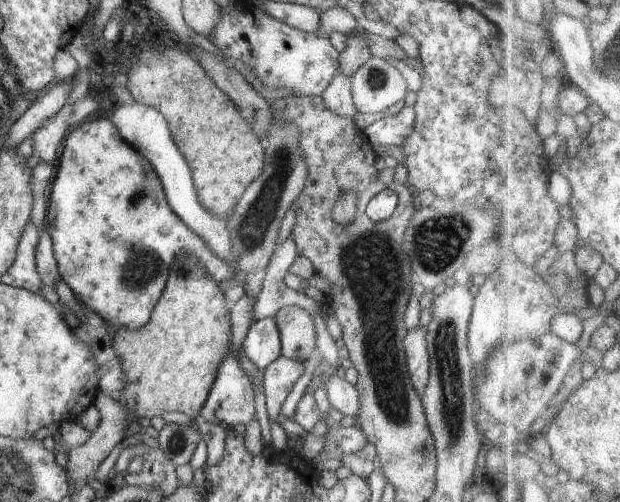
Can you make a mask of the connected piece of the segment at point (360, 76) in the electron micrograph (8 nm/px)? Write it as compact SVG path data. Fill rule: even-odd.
M372 56L351 77L352 99L360 113L374 113L378 116L386 114L388 108L394 103L404 100L409 91L408 84L402 73L396 67L392 67L388 61L378 56Z

